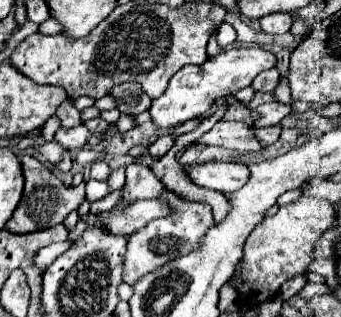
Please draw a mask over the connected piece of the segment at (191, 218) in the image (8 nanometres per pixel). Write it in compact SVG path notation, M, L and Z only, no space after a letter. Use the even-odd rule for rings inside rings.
M164 192L160 198L166 200L174 208L174 214L152 220L146 228L130 236L128 250L126 250L126 270L124 270L124 282L130 286L134 286L142 276L156 272L164 264L198 250L200 240L214 226L214 220L210 216L210 206L204 206L200 202L188 202L174 192Z

